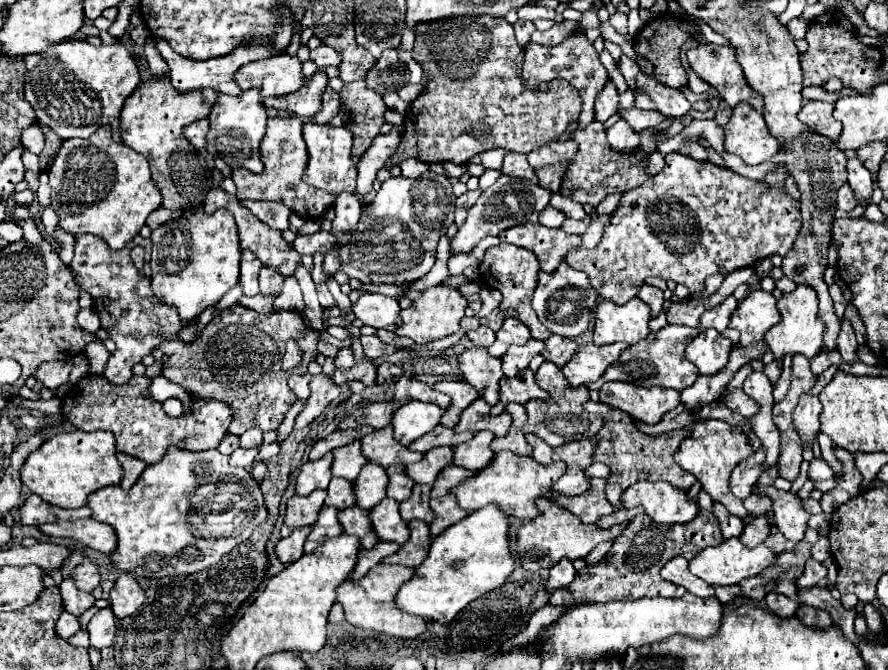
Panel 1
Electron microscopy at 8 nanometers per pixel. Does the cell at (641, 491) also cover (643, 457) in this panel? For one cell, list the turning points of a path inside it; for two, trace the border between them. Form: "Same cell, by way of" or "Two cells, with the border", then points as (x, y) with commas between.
Two cells, with the border (622, 507), (622, 493), (628, 487), (639, 481), (665, 481), (671, 484), (673, 488), (680, 489), (683, 492), (687, 493)

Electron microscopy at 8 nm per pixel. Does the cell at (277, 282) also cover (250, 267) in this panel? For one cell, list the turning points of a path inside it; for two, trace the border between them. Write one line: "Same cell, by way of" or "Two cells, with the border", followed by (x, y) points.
Two cells, with the border (260, 293), (259, 276), (260, 269), (264, 265)

